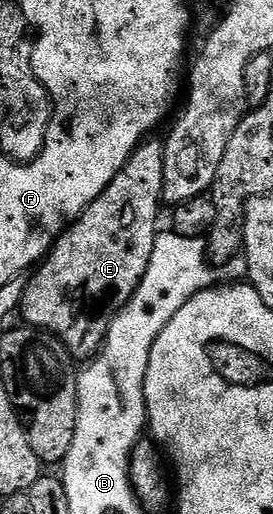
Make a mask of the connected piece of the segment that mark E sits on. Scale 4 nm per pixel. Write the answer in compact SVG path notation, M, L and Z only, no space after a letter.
M147 138L130 155L130 160L108 182L108 186L86 207L78 219L54 242L54 247L46 253L44 259L33 269L26 281L20 316L32 328L42 328L58 337L70 351L75 361L86 362L98 355L103 342L118 314L119 308L136 294L148 262L152 262L152 246L160 231L158 211L164 208L162 191L164 190L164 152L165 143L161 139Z

